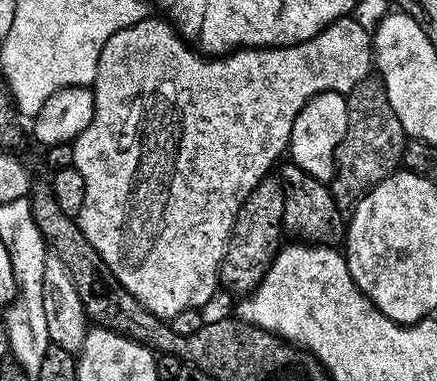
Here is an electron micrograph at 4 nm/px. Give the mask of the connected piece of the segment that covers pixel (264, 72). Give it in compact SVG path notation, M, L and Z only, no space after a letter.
M151 16L145 22L112 36L100 56L98 75L92 87L96 100L96 116L88 132L84 132L73 143L73 169L78 170L80 176L84 176L86 185L84 208L80 215L84 236L92 244L92 248L100 252L104 264L108 264L116 280L120 280L124 289L136 296L136 300L140 300L140 304L156 317L169 320L180 316L180 312L185 310L206 308L213 300L214 293L220 289L221 268L233 236L237 214L257 185L273 171L270 169L279 165L278 157L289 151L292 128L300 112L304 112L308 103L321 94L349 96L369 79L366 78L369 74L372 74L372 34L371 31L360 28L360 24L350 16L341 18L333 26L327 26L321 34L299 46L243 48L225 56L203 56L169 21L161 22L157 16Z

